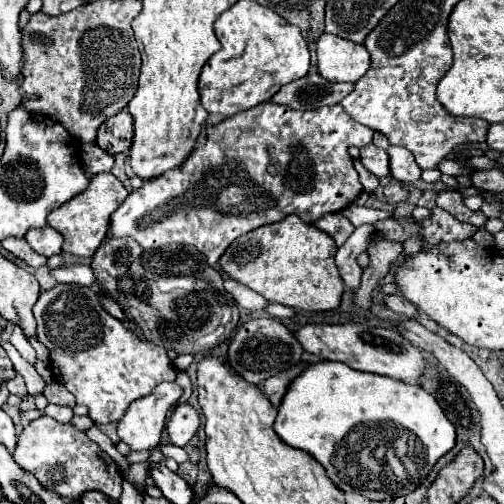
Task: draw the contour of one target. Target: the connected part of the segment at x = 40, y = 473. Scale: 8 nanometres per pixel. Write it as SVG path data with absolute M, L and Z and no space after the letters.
M39 417L31 421L21 435L17 437L17 447L13 451L15 463L23 471L31 471L49 491L55 491L59 497L69 501L81 501L87 491L101 491L109 499L117 501L121 497L121 473L115 461L103 453L97 443L93 443L85 433L75 431L73 425L61 425L51 417Z

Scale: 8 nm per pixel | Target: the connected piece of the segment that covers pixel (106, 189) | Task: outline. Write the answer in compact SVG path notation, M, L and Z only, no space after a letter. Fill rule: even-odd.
M99 173L91 179L89 187L83 193L79 193L77 199L71 199L67 205L51 211L49 225L65 237L63 253L71 253L79 259L87 259L87 257L95 255L97 247L103 243L103 239L109 231L111 215L115 213L115 209L123 203L123 199L127 195L129 195L127 189L123 187L123 183L113 173Z

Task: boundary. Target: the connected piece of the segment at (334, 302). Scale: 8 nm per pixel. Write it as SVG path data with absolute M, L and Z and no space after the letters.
M291 215L235 239L219 259L219 265L231 279L257 291L269 303L305 311L329 311L339 305L343 293L343 281L333 261L335 253L337 245L327 233Z

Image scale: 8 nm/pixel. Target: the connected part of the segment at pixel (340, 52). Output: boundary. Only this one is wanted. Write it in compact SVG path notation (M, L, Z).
M323 33L317 41L317 67L331 83L357 83L369 69L369 53L365 45Z

